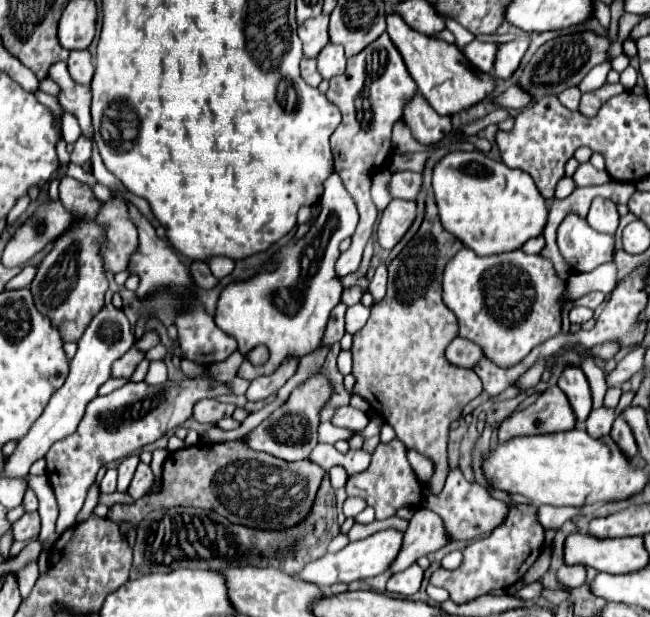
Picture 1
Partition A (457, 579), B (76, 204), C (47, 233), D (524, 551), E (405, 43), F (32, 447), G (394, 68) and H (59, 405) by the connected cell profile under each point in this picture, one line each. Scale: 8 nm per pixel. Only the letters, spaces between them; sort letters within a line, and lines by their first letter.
A D
B
C
E
F H
G

